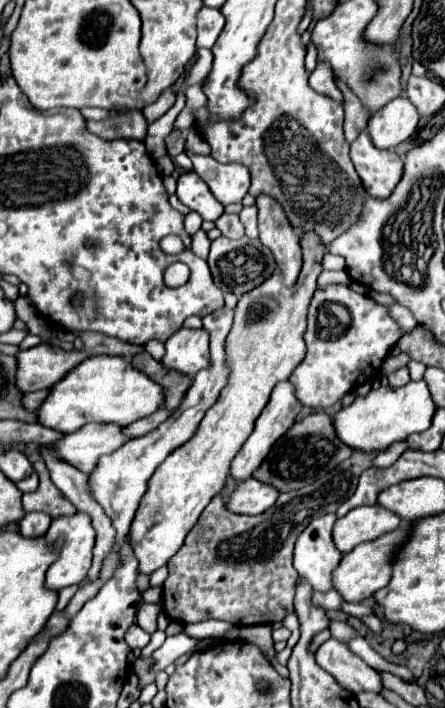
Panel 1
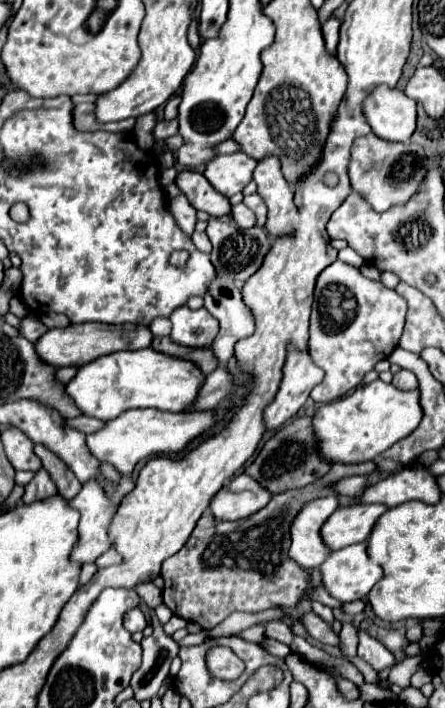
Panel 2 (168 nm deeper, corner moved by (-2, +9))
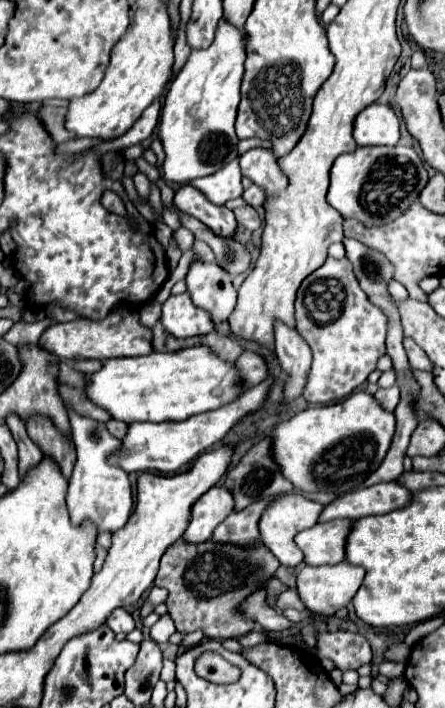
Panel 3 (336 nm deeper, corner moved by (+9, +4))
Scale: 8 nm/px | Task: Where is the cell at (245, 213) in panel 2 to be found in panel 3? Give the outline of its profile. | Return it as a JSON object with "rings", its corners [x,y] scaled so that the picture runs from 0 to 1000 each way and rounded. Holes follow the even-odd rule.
{"rings":[[[539,292],[539,295],[526,295],[526,304],[530,304],[530,312],[535,312],[535,318],[544,318],[544,321],[553,321],[553,323],[566,323],[566,326],[575,326],[584,318],[589,318],[589,309],[580,306],[580,301],[575,301],[575,295],[571,292]]]}

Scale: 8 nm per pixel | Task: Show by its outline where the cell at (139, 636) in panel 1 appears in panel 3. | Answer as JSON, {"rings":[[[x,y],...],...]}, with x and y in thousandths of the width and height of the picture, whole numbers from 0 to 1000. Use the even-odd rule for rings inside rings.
{"rings":[[[261,860],[252,863],[252,869],[243,871],[238,883],[256,891],[256,894],[292,894],[301,888],[301,874],[283,860]]]}

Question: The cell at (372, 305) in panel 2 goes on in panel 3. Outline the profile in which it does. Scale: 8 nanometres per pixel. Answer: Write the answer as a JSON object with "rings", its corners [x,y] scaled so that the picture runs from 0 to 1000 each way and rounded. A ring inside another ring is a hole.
{"rings":[[[737,363],[719,380],[679,397],[665,417],[661,448],[665,465],[706,499],[679,555],[692,569],[737,569],[782,561],[822,538],[845,521],[845,510],[867,499],[867,448],[827,425],[778,363]]]}

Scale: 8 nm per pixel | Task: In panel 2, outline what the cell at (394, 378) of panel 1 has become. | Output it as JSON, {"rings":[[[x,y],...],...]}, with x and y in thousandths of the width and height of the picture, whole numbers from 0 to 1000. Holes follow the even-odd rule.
{"rings":[[[897,523],[892,528],[883,528],[883,545],[897,545],[901,551],[928,551],[937,548],[937,534],[924,523]]]}

